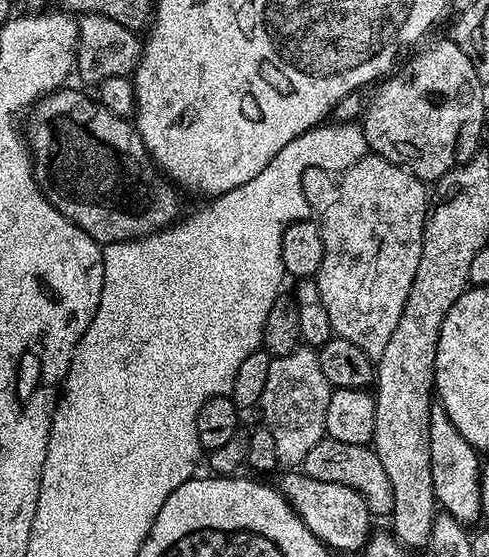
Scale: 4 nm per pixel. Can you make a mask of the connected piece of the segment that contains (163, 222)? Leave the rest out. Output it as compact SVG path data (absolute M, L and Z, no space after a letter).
M64 86L54 92L47 93L38 104L30 109L29 115L31 117L27 120L27 128L25 124L25 143L28 152L31 153L31 173L35 175L35 181L41 190L41 194L57 210L61 210L61 214L65 214L65 218L69 218L69 222L73 222L78 228L85 230L85 234L89 234L89 238L96 240L100 246L125 242L126 240L140 240L142 236L150 236L152 232L162 232L164 228L171 227L181 216L181 213L179 213L180 193L177 191L176 185L172 184L160 172L159 165L151 159L143 140L135 130L134 123L130 119L123 119L111 114L106 106L96 102L92 97L91 101L85 93L78 92L77 89L71 87Z

